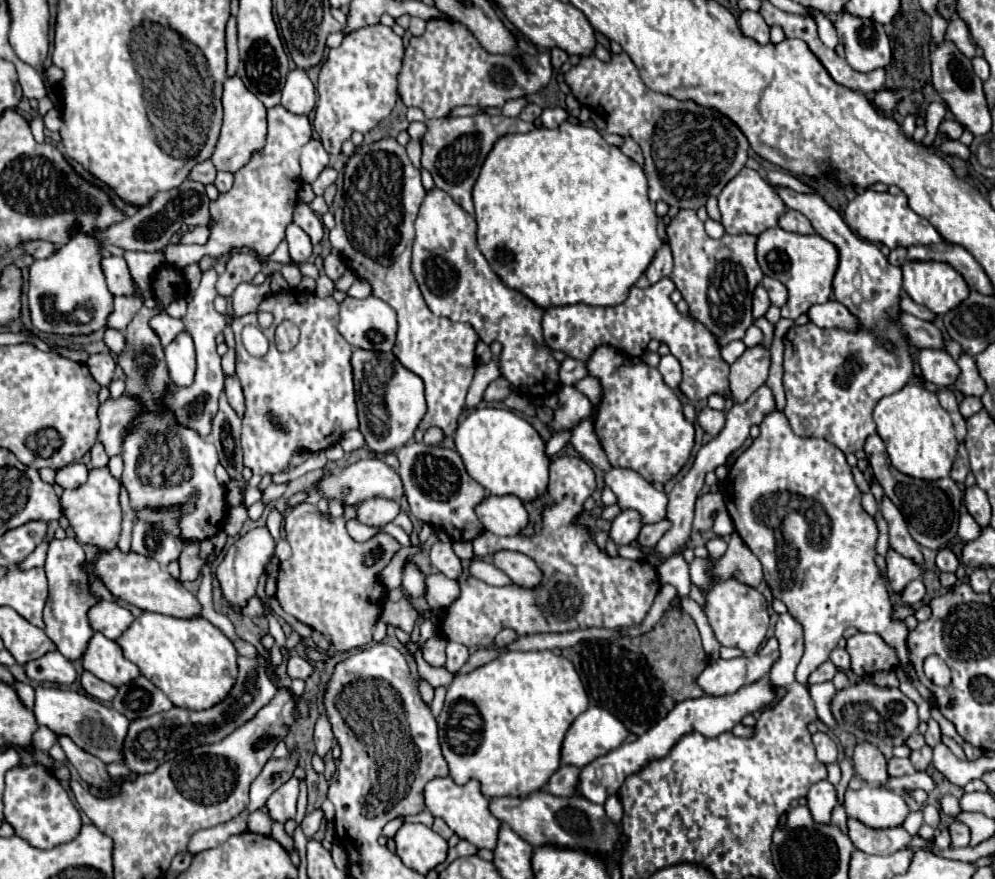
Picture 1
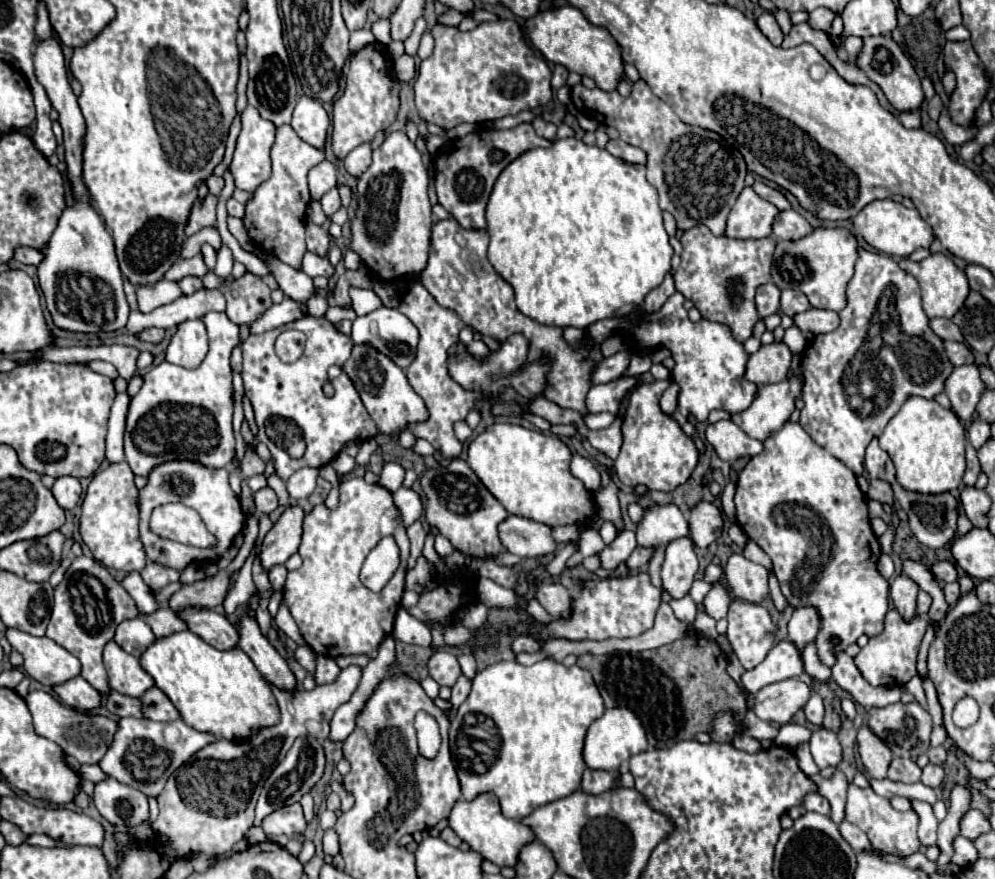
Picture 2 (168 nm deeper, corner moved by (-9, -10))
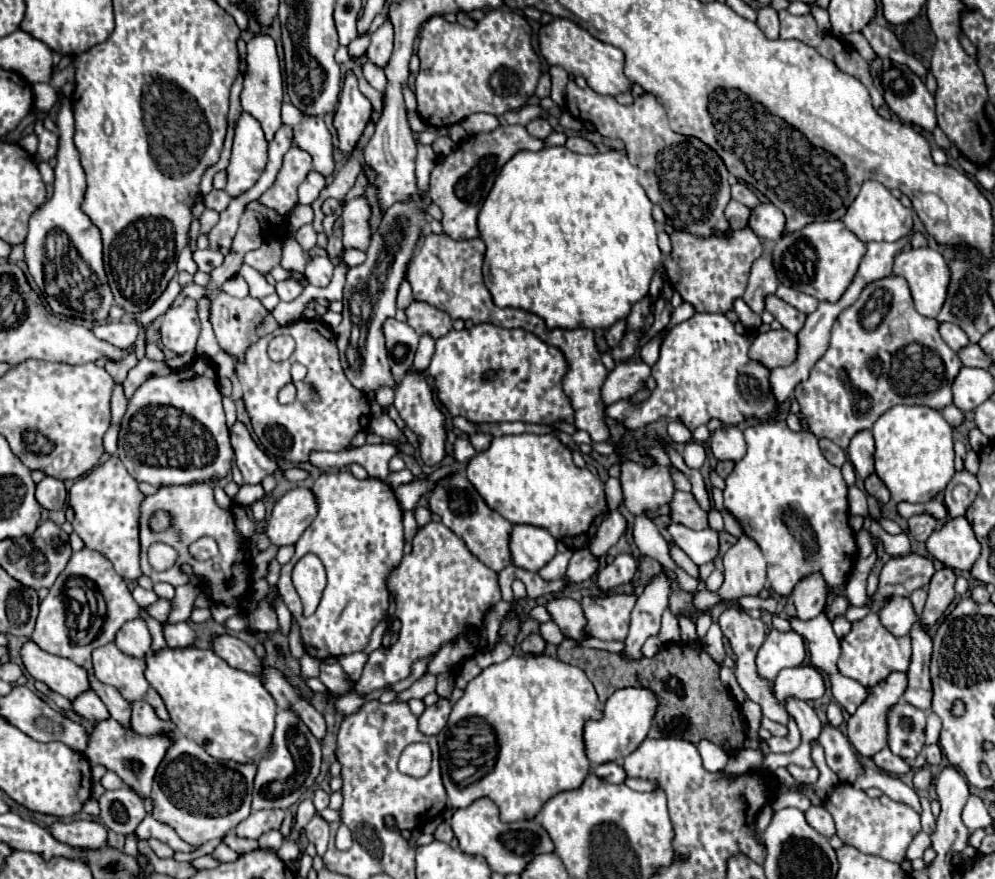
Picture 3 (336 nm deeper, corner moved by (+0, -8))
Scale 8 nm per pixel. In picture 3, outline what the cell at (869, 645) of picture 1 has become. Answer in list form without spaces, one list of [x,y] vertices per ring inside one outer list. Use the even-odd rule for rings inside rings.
[[[869,612],[863,620],[853,622],[851,632],[841,640],[841,656],[837,660],[837,670],[847,678],[857,680],[865,688],[873,688],[875,684],[885,680],[887,674],[893,670],[905,672],[907,668],[909,668],[909,636],[895,638],[891,632],[885,630],[875,612]]]

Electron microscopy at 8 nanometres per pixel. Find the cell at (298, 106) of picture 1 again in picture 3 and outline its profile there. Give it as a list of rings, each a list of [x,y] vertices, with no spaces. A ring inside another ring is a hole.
[[[283,104],[281,118],[285,124],[293,128],[295,144],[309,152],[313,158],[313,168],[321,176],[331,176],[335,172],[335,160],[333,160],[333,140],[331,132],[325,126],[323,118],[311,118],[305,116],[301,110],[297,110],[293,104]]]

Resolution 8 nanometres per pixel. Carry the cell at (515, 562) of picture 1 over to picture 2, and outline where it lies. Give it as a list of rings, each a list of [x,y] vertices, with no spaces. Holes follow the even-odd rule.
[[[560,582],[538,584],[536,586],[536,600],[546,608],[546,612],[554,618],[570,614],[570,594]]]

